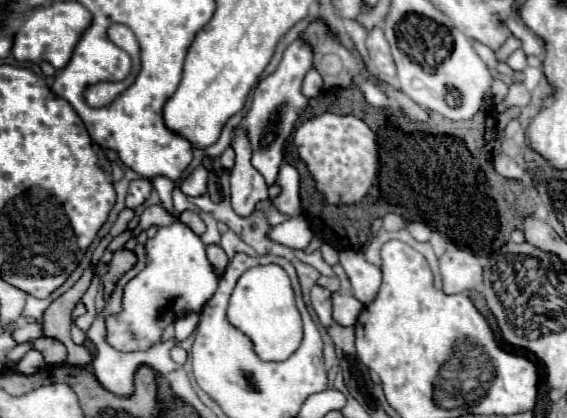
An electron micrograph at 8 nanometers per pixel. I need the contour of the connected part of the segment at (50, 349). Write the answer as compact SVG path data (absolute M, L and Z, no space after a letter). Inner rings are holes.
M38 338L32 342L32 348L42 352L46 364L54 366L54 364L64 364L66 362L66 348L58 342L58 340L52 340L52 338Z

